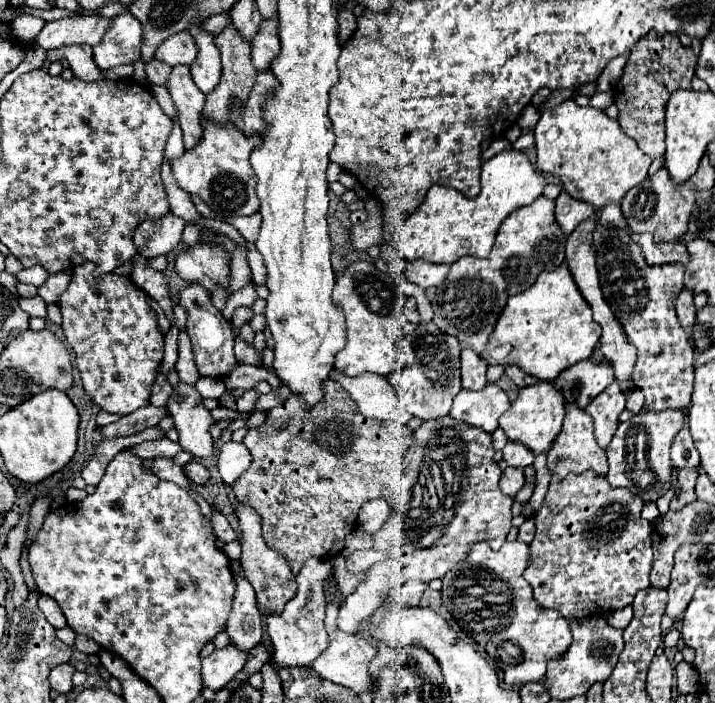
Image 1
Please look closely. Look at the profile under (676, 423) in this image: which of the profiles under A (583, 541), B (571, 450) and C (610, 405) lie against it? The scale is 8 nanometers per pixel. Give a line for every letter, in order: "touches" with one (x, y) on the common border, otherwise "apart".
A: touches (624, 488)
B: touches (607, 461)
C: touches (611, 435)

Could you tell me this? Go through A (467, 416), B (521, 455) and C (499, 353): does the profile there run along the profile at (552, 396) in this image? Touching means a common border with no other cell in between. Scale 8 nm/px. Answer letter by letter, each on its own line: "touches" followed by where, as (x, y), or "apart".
A: touches (502, 414)
B: touches (523, 444)
C: touches (547, 379)

